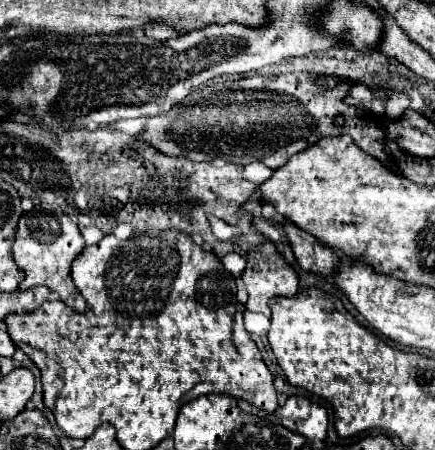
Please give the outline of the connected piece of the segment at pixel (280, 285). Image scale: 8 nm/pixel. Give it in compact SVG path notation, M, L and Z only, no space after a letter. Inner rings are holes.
M263 242L261 246L255 246L249 250L247 254L247 268L243 272L243 282L247 286L249 292L249 300L247 300L247 308L251 312L263 312L265 316L271 316L269 310L269 300L273 296L295 296L295 292L299 290L299 274L297 270L285 262L285 258L277 252L273 242Z

